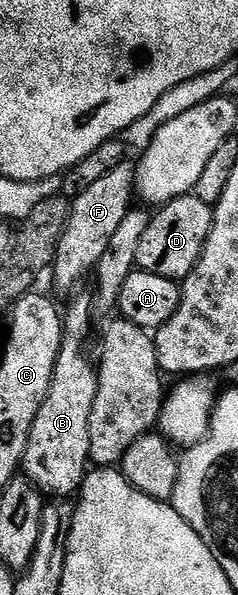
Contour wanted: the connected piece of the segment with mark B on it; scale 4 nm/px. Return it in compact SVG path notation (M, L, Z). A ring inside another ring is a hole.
M76 297L62 313L64 337L50 379L50 391L28 432L22 473L48 499L68 499L79 490L90 469L90 411L98 391L97 366L84 354L84 340L94 310L92 297Z

